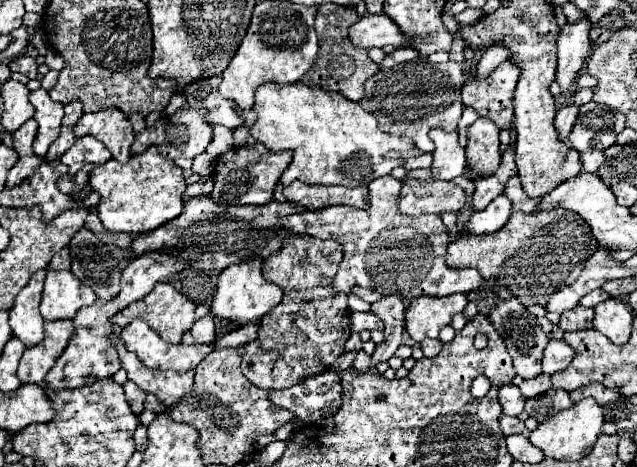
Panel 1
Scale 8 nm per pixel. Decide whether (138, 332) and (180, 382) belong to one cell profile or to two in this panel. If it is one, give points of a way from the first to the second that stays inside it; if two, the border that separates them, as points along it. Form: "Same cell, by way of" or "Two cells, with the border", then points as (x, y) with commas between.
Two cells, with the border (119, 332), (126, 349), (134, 352), (146, 367), (174, 370), (178, 373), (186, 373), (186, 371), (193, 370)

